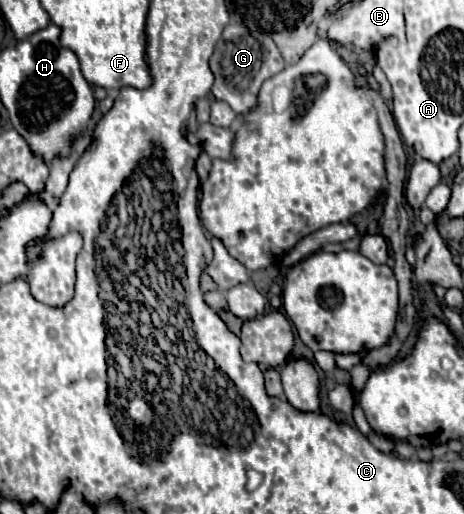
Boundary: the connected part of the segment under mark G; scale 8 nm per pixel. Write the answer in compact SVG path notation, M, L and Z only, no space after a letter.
M228 24L210 58L210 70L214 74L212 94L214 98L228 102L236 114L248 114L258 102L258 90L262 82L278 74L284 66L284 58L270 36L250 32L246 26Z

